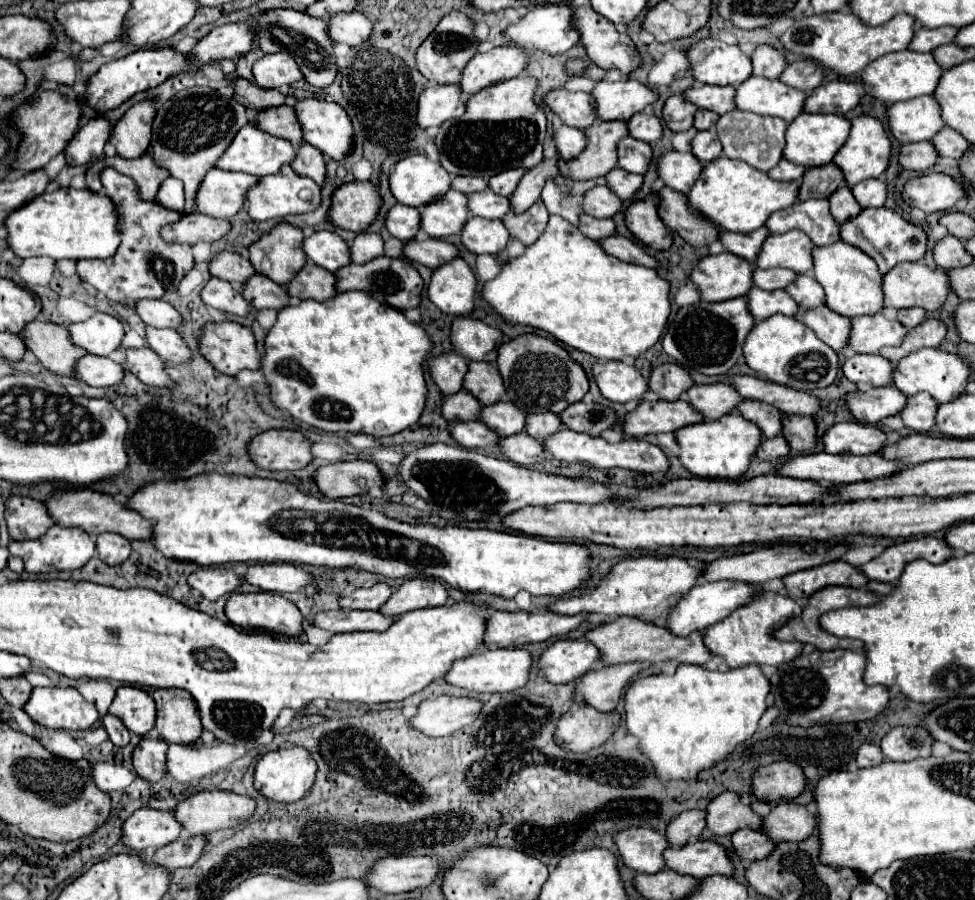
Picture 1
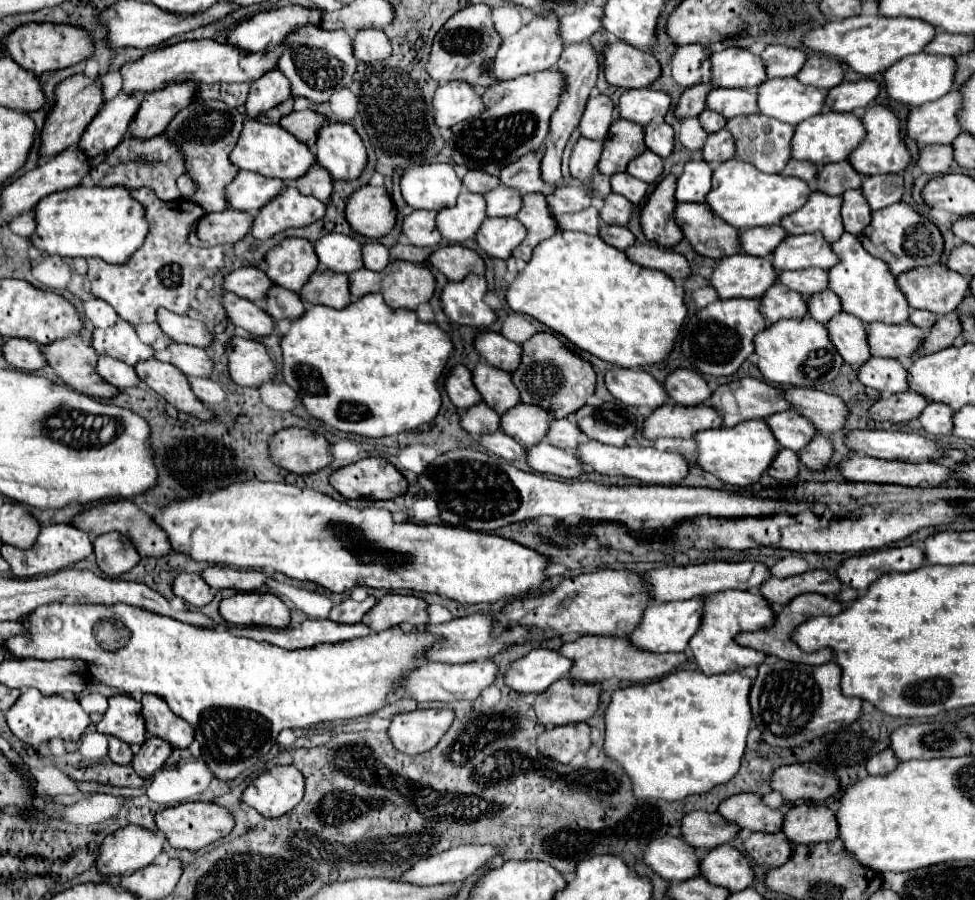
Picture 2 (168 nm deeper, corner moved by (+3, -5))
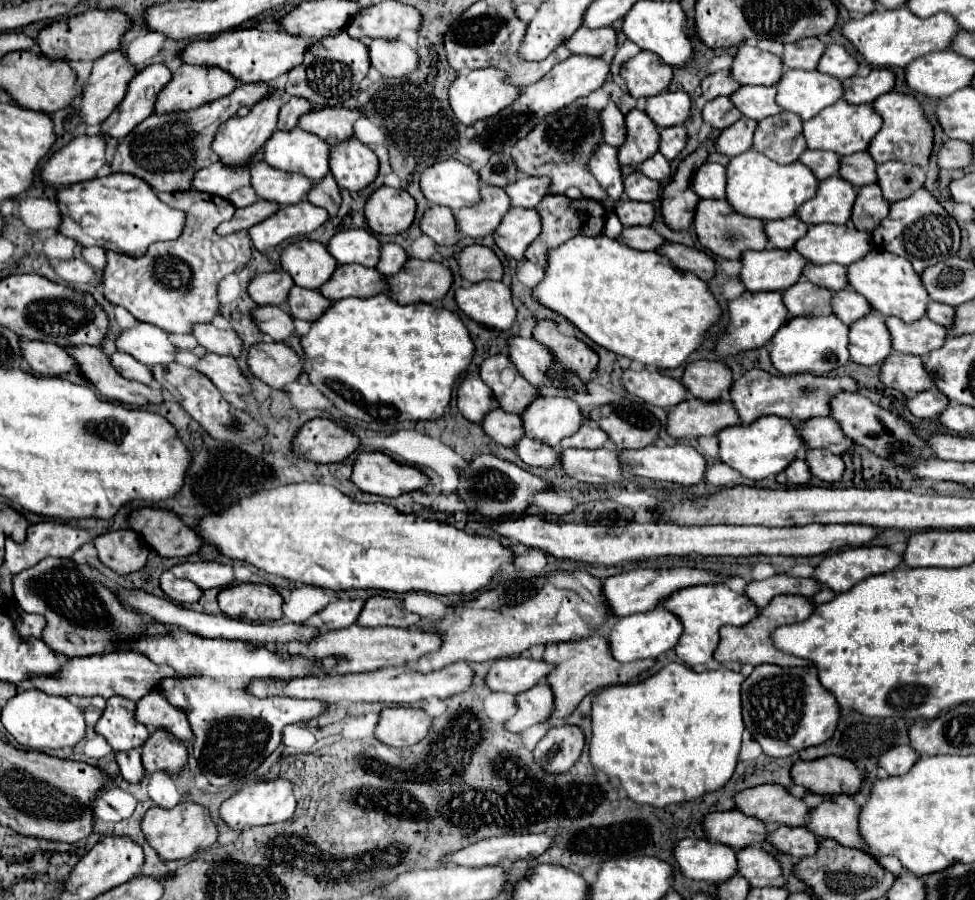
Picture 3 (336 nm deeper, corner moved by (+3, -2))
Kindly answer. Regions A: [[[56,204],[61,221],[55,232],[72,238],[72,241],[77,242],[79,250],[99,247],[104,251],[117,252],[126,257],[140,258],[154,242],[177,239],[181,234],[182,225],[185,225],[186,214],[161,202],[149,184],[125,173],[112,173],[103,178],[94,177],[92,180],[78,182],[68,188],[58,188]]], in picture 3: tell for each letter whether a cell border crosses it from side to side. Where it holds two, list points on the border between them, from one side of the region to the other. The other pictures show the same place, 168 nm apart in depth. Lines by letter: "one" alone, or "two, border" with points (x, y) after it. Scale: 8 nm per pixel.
A: one

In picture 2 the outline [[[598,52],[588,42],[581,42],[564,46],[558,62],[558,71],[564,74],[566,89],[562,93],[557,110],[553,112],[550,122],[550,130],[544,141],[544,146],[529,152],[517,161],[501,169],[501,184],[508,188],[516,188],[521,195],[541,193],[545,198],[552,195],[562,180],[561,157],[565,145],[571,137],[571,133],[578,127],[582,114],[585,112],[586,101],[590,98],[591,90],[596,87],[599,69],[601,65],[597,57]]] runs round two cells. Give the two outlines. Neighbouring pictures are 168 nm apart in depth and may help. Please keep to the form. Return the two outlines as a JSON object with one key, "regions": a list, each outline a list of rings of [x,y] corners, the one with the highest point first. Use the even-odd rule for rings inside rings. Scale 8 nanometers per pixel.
{"regions":[[[[581,42],[564,46],[558,62],[558,71],[564,74],[566,89],[562,93],[557,110],[553,112],[550,130],[544,141],[544,155],[541,160],[541,178],[543,182],[558,184],[562,180],[561,157],[571,133],[578,127],[582,114],[585,112],[586,101],[590,98],[591,90],[596,87],[601,65],[597,57],[598,52],[588,42]]],[[[539,148],[536,152],[529,152],[517,161],[501,169],[501,184],[508,188],[516,188],[521,195],[541,193],[545,198],[552,195],[557,188],[557,184],[543,182],[541,178],[541,160],[544,155],[544,148]]]]}

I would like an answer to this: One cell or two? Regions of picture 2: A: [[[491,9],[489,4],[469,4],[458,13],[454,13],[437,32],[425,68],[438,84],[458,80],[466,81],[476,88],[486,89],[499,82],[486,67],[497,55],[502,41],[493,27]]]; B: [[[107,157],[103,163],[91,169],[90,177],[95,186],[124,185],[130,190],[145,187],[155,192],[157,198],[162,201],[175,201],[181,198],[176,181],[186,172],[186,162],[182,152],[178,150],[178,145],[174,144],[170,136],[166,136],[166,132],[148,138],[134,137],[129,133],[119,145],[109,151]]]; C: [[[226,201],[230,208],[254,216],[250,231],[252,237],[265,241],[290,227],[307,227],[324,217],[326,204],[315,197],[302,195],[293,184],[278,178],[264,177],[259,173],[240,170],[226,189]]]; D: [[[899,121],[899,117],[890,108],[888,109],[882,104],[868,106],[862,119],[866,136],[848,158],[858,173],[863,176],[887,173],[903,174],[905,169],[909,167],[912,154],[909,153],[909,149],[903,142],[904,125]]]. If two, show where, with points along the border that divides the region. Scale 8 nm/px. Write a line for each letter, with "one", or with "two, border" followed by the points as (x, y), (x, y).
A: one
B: one
C: two, border (290, 184), (279, 195), (266, 203), (254, 216)
D: one

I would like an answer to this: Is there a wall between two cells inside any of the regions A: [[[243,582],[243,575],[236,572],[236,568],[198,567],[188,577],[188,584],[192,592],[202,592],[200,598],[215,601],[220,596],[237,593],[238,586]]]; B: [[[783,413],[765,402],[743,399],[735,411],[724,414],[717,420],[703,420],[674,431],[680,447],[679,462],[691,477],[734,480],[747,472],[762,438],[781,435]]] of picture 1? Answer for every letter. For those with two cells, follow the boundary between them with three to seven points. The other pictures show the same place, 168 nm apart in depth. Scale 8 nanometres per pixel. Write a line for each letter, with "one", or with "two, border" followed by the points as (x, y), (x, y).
A: one
B: two, border (736, 410), (739, 415), (752, 421), (760, 429), (762, 437)

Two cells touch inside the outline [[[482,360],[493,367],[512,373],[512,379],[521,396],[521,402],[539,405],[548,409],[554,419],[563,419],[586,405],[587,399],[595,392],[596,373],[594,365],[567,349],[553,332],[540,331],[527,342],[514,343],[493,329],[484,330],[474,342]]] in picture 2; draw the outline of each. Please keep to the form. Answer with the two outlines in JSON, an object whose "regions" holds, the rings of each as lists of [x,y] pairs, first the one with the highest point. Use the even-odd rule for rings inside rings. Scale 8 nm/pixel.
{"regions":[[[[493,329],[482,331],[475,339],[474,345],[482,360],[493,367],[513,374],[521,364],[522,344],[514,343]]],[[[552,331],[535,333],[522,344],[522,349],[521,364],[512,374],[521,402],[548,409],[554,419],[563,419],[586,405],[596,387],[596,373],[592,363],[567,349]]]]}

